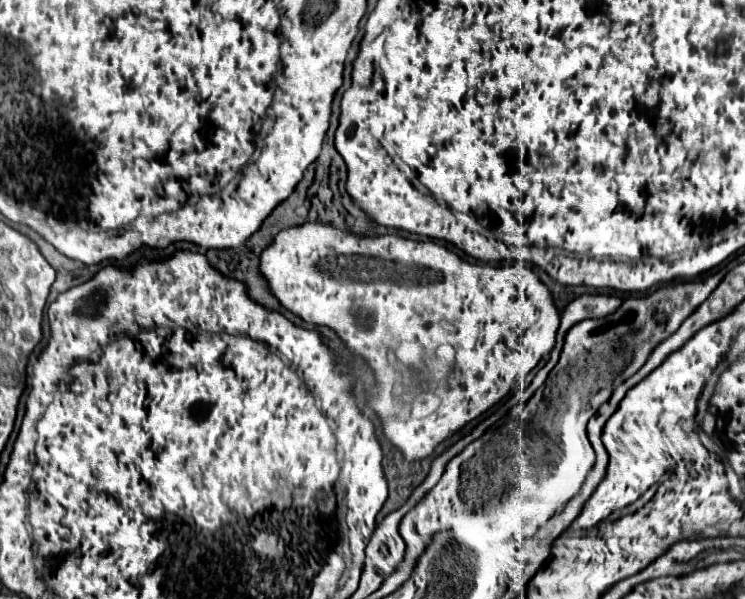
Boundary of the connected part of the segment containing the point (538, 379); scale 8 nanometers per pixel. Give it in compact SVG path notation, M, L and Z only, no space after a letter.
M584 294L572 300L564 314L562 314L562 320L560 320L560 326L556 335L556 344L550 353L550 358L543 368L534 376L530 386L524 388L520 394L516 394L510 402L512 406L516 404L522 404L522 402L528 402L532 398L532 394L538 390L545 381L550 371L557 364L560 354L564 345L564 338L566 332L586 320L586 318L605 318L610 314L613 314L622 304L622 300L616 295L605 295L605 294Z

